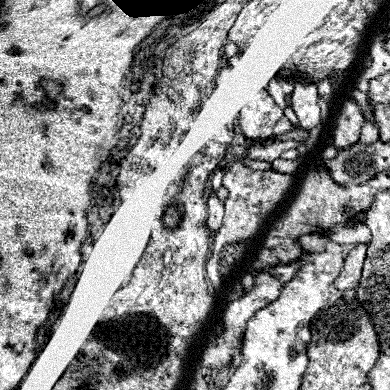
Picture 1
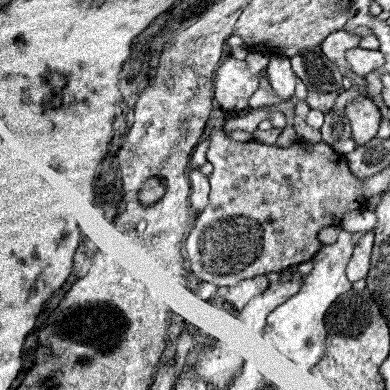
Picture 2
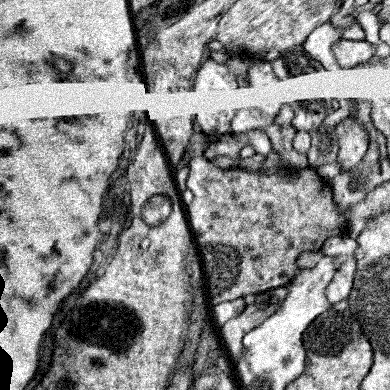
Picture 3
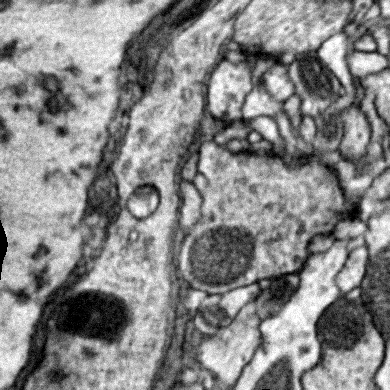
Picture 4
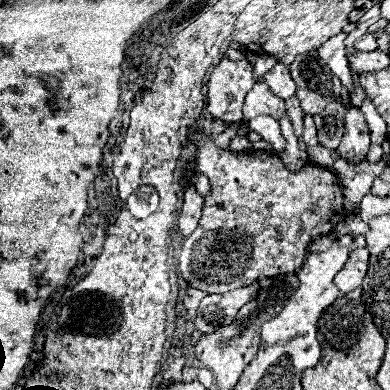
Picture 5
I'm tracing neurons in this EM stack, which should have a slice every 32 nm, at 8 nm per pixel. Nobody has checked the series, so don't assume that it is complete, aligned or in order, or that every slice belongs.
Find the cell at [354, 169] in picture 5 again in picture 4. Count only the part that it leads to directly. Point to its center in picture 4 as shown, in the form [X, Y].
[355, 177]

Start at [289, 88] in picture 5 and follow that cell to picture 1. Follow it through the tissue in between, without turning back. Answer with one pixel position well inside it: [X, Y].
[304, 98]

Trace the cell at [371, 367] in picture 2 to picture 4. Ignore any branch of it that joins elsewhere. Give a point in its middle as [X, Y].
[341, 385]

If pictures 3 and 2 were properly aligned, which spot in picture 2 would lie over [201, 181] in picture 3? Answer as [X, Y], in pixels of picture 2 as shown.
[221, 153]

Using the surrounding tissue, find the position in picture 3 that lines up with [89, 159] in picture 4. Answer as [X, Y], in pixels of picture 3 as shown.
[105, 166]

